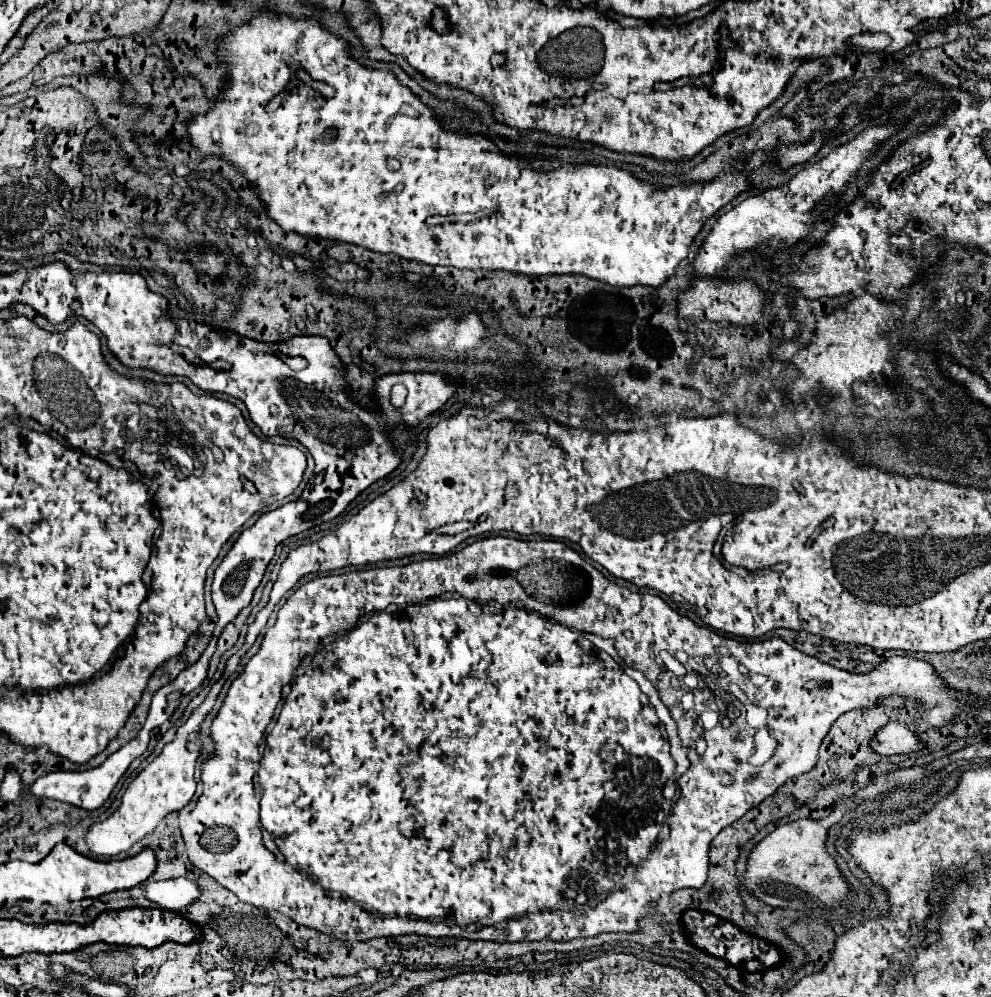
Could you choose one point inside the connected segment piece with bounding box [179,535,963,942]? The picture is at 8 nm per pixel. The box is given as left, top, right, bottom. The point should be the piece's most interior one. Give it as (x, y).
(450, 760)

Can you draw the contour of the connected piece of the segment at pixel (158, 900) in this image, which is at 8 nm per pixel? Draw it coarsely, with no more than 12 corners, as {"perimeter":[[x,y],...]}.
{"perimeter":[[189,878],[141,886],[151,902],[173,912],[201,896]]}

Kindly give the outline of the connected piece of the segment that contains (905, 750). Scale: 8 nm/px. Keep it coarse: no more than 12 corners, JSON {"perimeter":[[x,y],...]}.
{"perimeter":[[905,722],[881,726],[869,746],[881,756],[913,754],[925,748]]}

